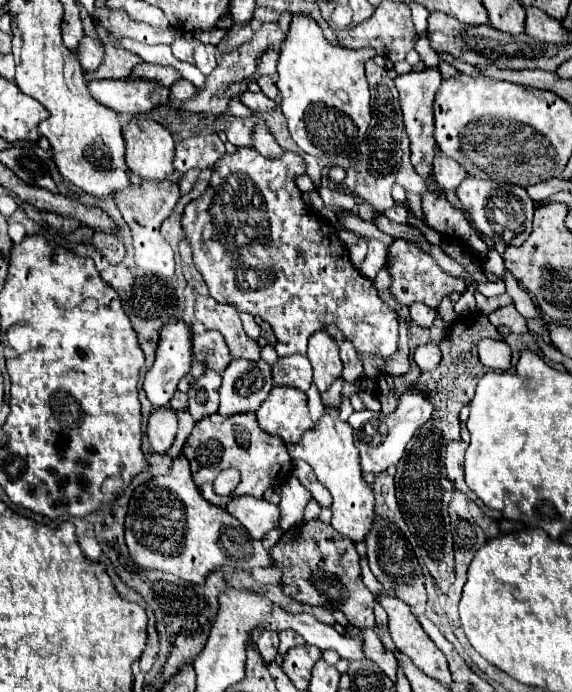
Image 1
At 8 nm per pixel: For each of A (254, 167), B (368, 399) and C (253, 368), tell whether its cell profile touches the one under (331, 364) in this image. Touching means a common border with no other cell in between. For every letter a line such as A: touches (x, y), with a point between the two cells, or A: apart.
A: touches (309, 337)
B: apart
C: apart

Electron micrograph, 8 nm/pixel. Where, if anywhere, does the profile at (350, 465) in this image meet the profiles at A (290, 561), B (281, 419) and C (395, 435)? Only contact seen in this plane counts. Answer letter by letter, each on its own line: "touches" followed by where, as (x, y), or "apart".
A: touches (341, 533)
B: touches (301, 435)
C: touches (355, 447)

